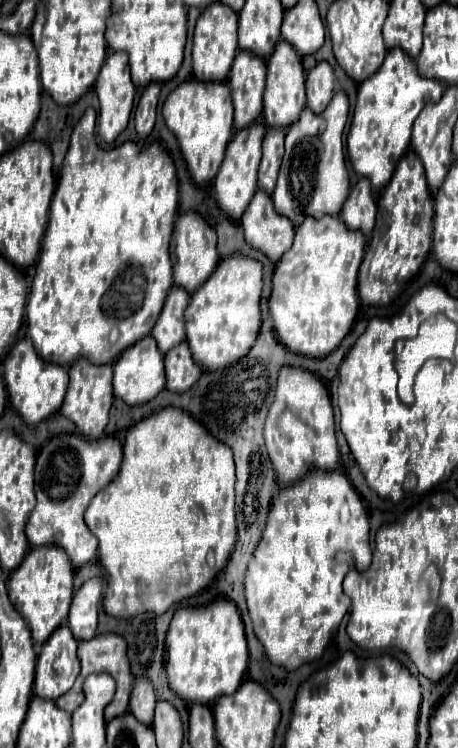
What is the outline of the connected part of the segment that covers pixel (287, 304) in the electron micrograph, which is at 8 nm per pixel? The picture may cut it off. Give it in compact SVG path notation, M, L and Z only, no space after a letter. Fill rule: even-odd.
M324 215L318 221L306 217L304 223L296 229L294 245L276 263L276 271L272 277L272 293L268 299L270 317L274 321L274 333L278 341L284 343L292 353L320 359L330 355L348 335L358 313L356 279L360 261L364 257L364 249L366 249L366 237L360 231L350 231L338 217Z

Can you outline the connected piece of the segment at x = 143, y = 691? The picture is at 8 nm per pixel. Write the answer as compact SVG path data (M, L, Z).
M136 679L134 689L132 689L132 697L130 697L130 707L128 711L144 725L152 727L152 713L156 707L156 697L154 697L154 689L152 683L148 679Z

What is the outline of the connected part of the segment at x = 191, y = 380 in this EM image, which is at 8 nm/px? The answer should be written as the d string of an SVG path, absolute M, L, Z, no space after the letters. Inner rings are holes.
M186 343L172 347L164 355L164 367L166 367L166 389L176 393L188 391L202 375L202 367L194 363Z

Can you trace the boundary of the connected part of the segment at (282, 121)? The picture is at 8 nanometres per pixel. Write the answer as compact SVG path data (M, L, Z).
M286 43L276 45L272 57L266 61L266 89L264 89L264 123L274 129L288 129L300 117L300 111L306 107L304 93L304 67L298 53Z

